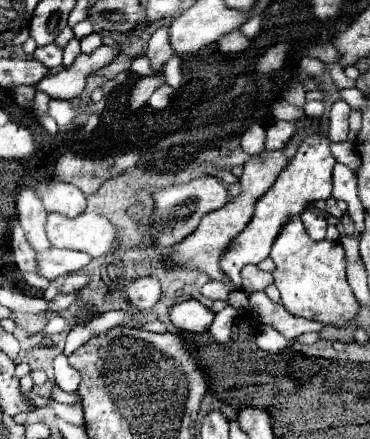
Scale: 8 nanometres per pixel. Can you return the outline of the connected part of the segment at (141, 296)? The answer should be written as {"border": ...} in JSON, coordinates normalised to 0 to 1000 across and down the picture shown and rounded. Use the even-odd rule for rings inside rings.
{"border":[[[384,629],[341,656],[341,674],[373,706],[405,706],[438,674],[438,647],[422,629]]]}

